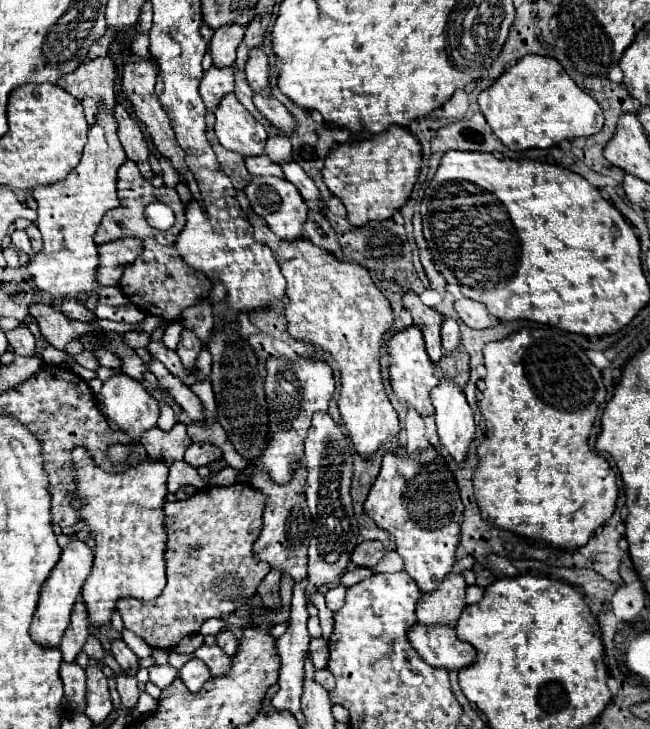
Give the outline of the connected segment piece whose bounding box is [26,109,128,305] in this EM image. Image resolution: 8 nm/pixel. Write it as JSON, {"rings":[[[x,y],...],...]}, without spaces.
{"rings":[[[114,109],[96,111],[96,123],[88,131],[88,143],[84,147],[82,161],[74,167],[68,179],[60,183],[52,183],[52,187],[36,187],[32,189],[34,199],[38,201],[38,229],[44,237],[44,249],[34,255],[28,263],[28,273],[38,289],[56,295],[74,297],[78,291],[90,293],[92,287],[98,289],[100,303],[108,305],[126,305],[128,297],[120,289],[102,287],[94,281],[94,273],[98,267],[98,247],[92,239],[106,211],[118,207],[116,195],[116,173],[118,167],[126,161],[122,143],[116,133],[116,117]]]}

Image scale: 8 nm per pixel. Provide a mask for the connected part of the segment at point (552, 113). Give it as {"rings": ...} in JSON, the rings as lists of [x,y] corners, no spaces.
{"rings":[[[540,55],[522,57],[514,67],[510,67],[502,77],[498,77],[492,87],[488,87],[478,95],[478,105],[488,125],[496,133],[496,137],[512,151],[548,149],[560,143],[562,139],[572,141],[576,137],[596,135],[604,125],[604,115],[600,105],[570,79],[570,75],[562,69],[562,65],[556,59],[540,57]]]}

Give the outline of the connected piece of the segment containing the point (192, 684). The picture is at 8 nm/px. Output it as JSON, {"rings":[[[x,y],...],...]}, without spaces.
{"rings":[[[192,657],[182,669],[180,669],[180,679],[184,681],[184,685],[196,693],[200,691],[200,687],[210,679],[210,671],[208,667],[204,667],[204,661]]]}

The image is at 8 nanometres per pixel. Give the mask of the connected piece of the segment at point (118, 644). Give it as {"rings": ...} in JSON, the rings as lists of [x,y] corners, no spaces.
{"rings":[[[122,639],[112,641],[112,655],[120,663],[120,667],[124,667],[124,671],[138,667],[138,657],[134,655],[134,651]]]}

